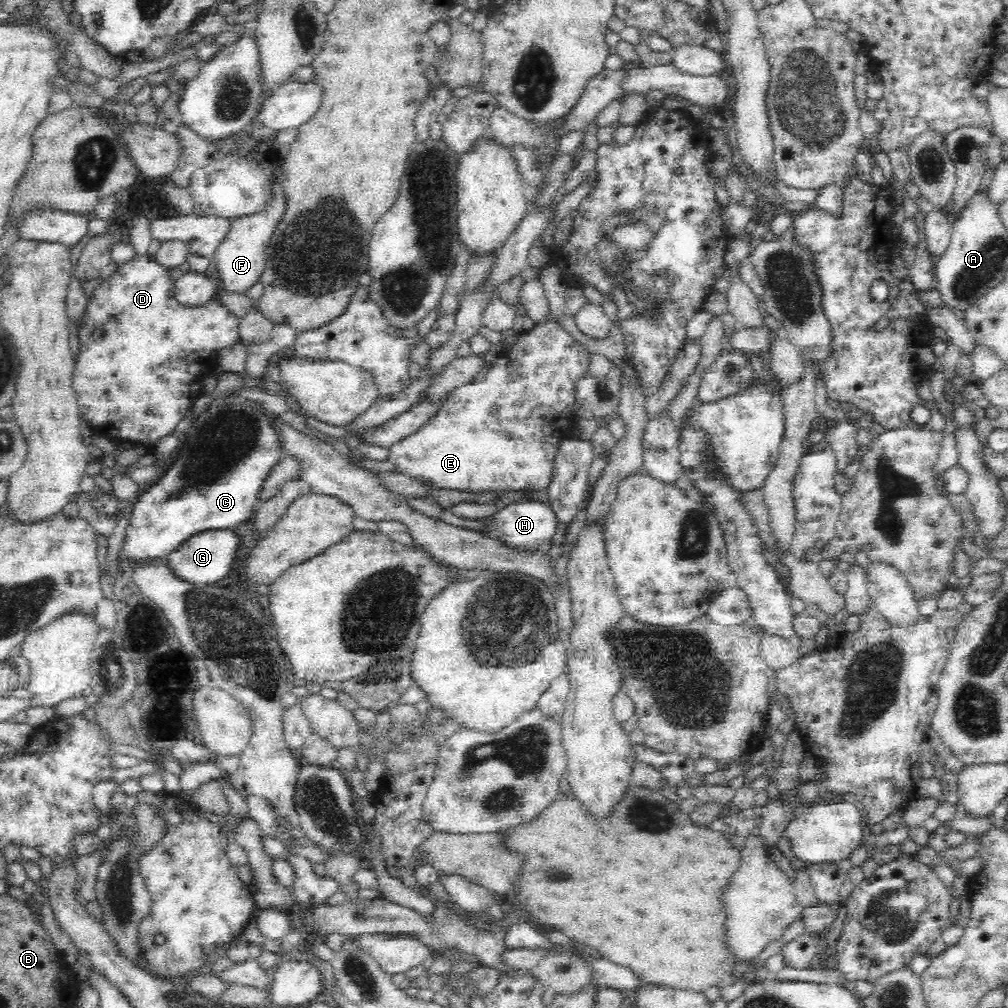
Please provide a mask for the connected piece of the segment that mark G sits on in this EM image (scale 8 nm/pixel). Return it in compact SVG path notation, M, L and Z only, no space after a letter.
M206 531L185 540L176 550L165 556L163 563L177 580L184 583L214 584L216 580L222 580L230 570L237 549L236 536L232 532Z

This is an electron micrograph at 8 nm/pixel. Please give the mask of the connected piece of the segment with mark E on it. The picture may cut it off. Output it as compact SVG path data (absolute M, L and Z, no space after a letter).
M558 322L540 323L534 327L528 334L520 334L518 341L512 347L509 354L503 355L492 368L483 368L474 377L472 382L451 390L446 396L446 404L440 408L440 412L424 424L416 432L410 436L404 436L396 442L392 442L388 446L388 454L386 454L386 461L381 465L382 467L392 470L408 478L418 479L421 482L426 482L428 486L438 490L458 490L466 492L480 492L480 491L540 491L546 490L550 476L552 476L552 468L554 468L554 447L558 446L560 440L565 439L566 432L570 429L571 419L574 416L575 400L571 393L573 382L586 371L587 353L584 351L584 346L579 341L574 341L568 333Z

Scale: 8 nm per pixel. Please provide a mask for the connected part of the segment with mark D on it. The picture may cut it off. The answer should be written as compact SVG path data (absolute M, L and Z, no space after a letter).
M150 254L134 256L130 261L118 266L107 279L102 279L96 285L96 288L87 296L87 303L80 313L78 323L76 323L78 327L78 348L76 350L78 352L74 354L73 358L72 382L79 406L79 419L90 428L94 437L108 439L112 443L130 443L154 449L160 444L162 438L166 438L174 432L180 420L186 418L192 403L211 388L213 378L217 374L216 368L219 368L218 352L242 343L239 335L239 322L240 319L226 308L219 297L210 299L203 305L192 307L180 304L180 301L176 300L174 296L173 281L168 277L164 265L152 258Z

